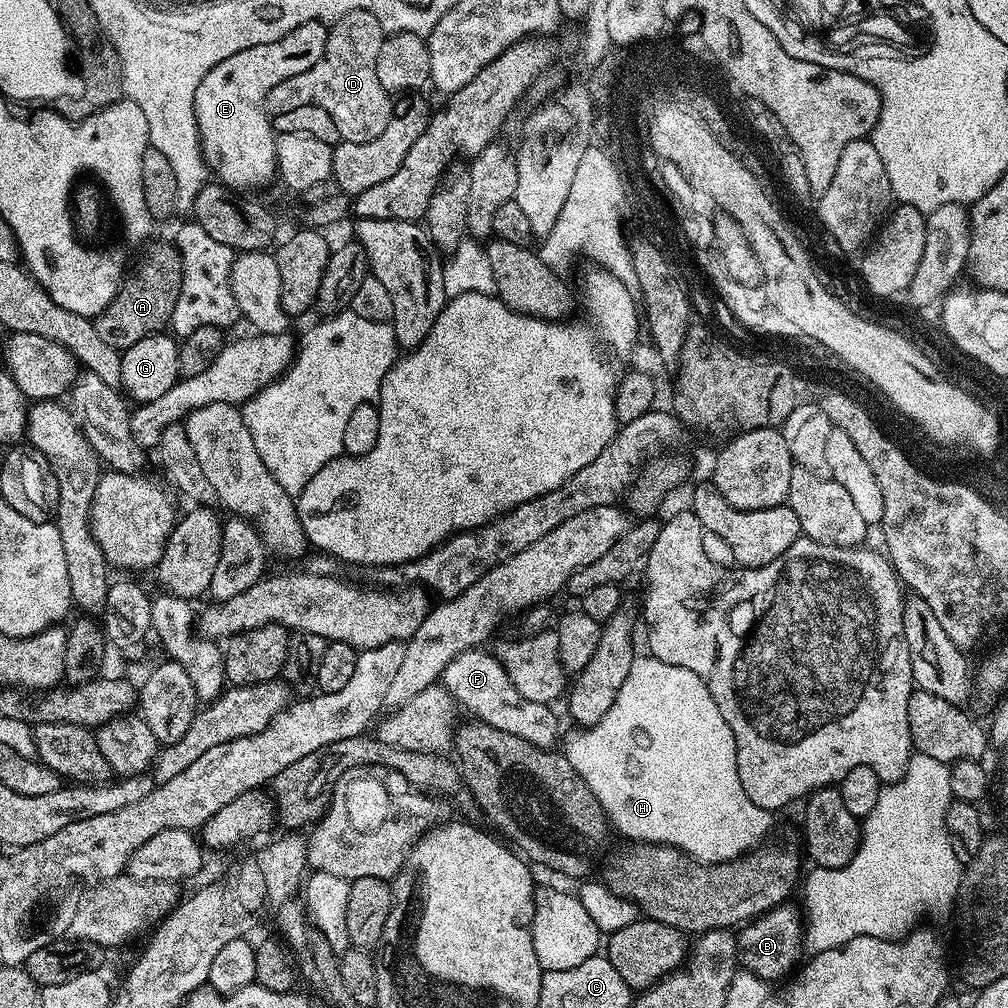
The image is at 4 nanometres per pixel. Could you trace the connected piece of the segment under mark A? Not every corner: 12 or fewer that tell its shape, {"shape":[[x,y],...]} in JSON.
{"shape":[[153,239],[94,318],[123,350],[164,332],[182,288],[174,243]]}

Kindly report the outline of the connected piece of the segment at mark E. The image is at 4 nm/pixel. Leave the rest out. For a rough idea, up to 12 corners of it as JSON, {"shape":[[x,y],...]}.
{"shape":[[311,20],[230,54],[194,90],[204,162],[277,179],[266,94],[322,58]]}

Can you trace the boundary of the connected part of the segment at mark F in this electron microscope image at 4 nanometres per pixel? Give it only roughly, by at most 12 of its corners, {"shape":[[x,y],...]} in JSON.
{"shape":[[478,647],[458,654],[441,684],[498,730],[552,748],[549,705],[522,698],[504,665]]}

